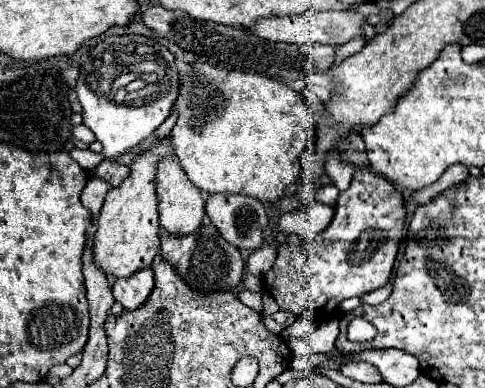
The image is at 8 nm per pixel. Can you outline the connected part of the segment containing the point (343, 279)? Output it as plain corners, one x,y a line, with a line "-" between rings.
357,169
351,187
343,191
335,205
335,215
323,235
315,241
301,241
297,245
283,243
279,245
275,265
263,277
265,291
277,301
283,311
291,311
297,316
310,317
314,321
325,321
339,313
339,303
349,297
361,297
363,293
375,291
389,281
395,255
399,249
399,241
403,239
405,231
405,209
403,197
393,183
383,179
379,173
369,169

